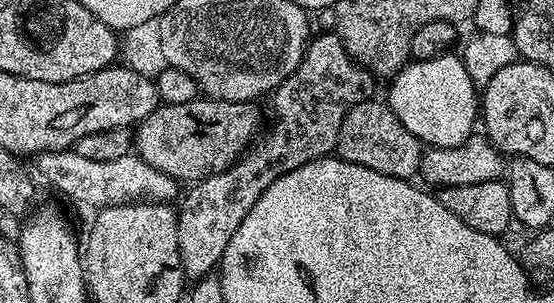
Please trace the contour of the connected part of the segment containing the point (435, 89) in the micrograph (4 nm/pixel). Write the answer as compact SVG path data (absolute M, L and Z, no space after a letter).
M446 53L405 64L390 80L387 102L413 136L429 147L453 148L474 132L479 115L479 95L460 56Z

